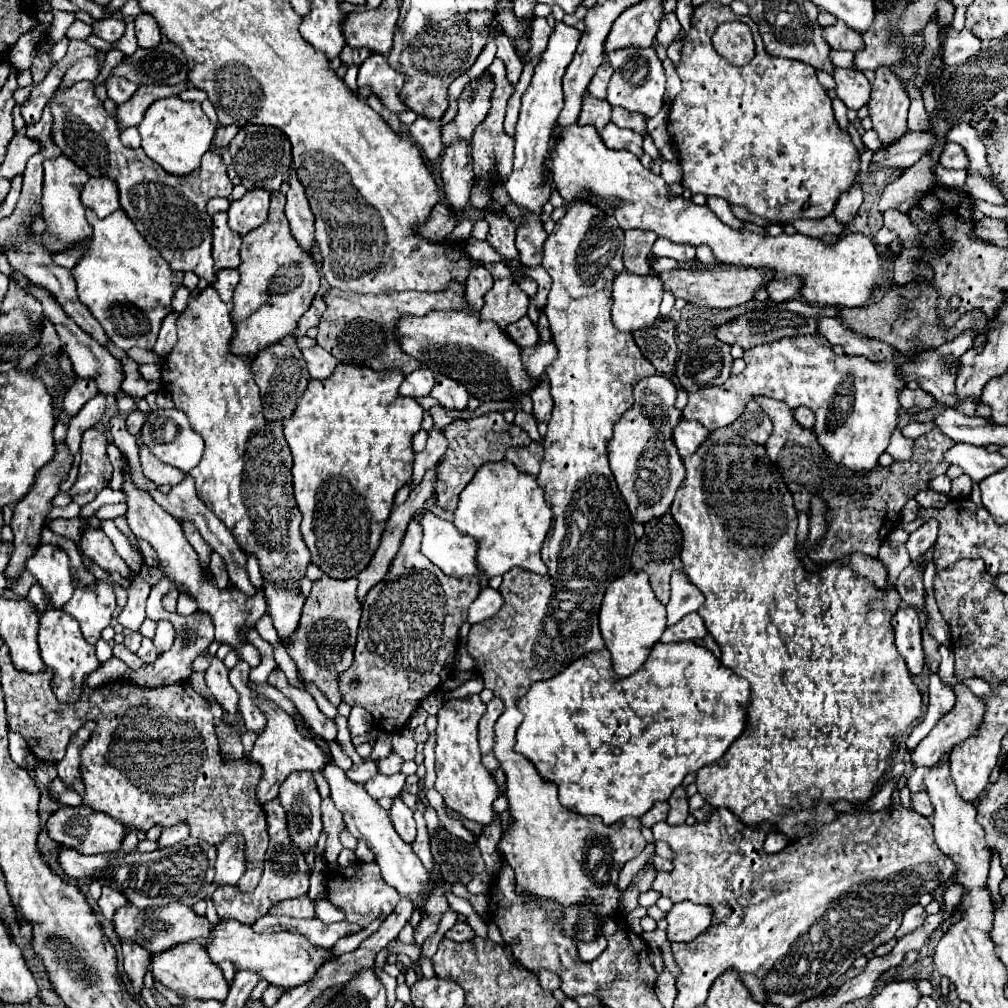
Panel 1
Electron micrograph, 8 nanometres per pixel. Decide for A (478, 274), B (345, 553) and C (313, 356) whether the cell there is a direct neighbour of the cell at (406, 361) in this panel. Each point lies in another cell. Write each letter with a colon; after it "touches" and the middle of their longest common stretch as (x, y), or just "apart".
A: touches (463, 296)
B: touches (372, 368)
C: touches (328, 352)

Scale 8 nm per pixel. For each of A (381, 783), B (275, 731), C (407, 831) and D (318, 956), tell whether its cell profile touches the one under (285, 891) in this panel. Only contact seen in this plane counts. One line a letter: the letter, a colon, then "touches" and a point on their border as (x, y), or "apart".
A: apart
B: touches (269, 802)
C: apart
D: touches (238, 921)

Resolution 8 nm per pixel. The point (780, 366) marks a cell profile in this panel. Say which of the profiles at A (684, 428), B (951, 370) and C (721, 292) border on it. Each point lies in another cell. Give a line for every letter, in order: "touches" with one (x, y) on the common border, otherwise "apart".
A: touches (697, 422)
B: touches (901, 368)
C: apart

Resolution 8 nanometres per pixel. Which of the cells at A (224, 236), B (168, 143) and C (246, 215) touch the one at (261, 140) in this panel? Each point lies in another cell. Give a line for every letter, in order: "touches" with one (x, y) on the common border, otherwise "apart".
A: apart
B: apart
C: touches (261, 188)

